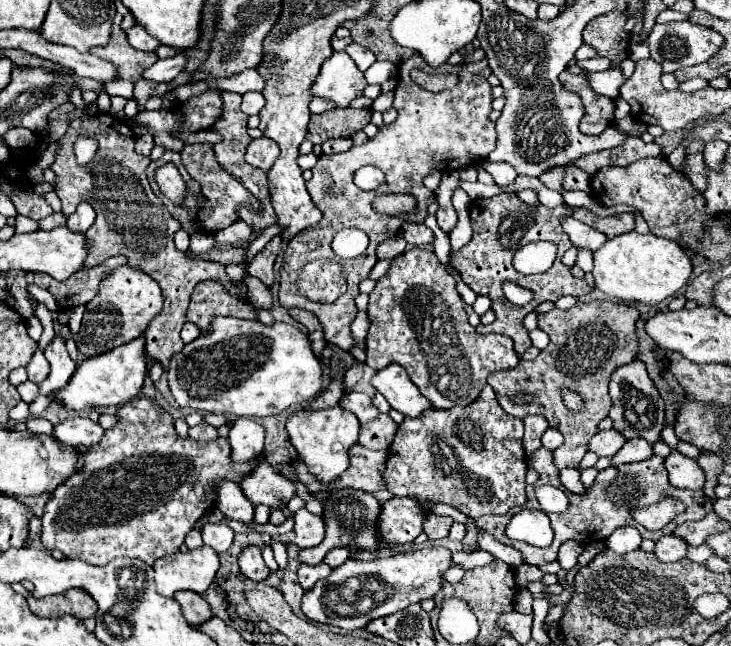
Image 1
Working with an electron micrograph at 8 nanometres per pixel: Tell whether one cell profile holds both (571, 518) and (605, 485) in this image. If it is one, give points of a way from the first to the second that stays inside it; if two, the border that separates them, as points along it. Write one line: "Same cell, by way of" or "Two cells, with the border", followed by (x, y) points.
Same cell, by way of (588, 503)

